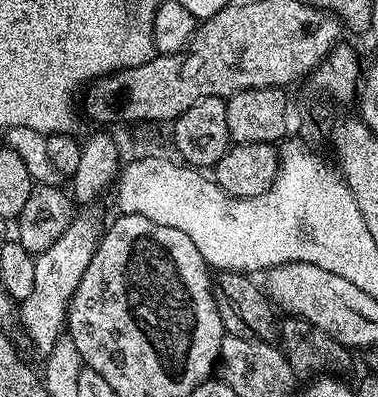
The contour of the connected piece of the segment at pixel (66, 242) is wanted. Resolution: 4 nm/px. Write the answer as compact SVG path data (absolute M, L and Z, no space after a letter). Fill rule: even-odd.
M78 214L73 224L63 233L63 237L59 237L59 241L51 245L51 249L35 258L35 287L31 297L20 300L19 323L20 326L25 326L34 349L41 357L52 353L57 340L66 330L69 300L72 299L97 247L99 227L97 231L96 225L95 220L89 220L87 216Z

